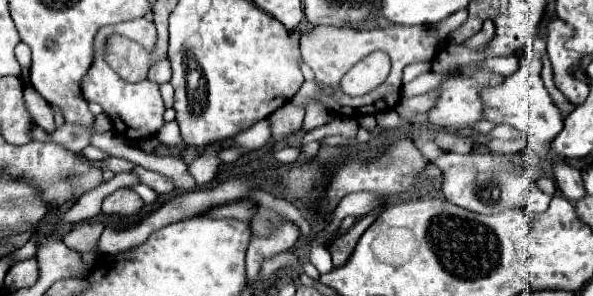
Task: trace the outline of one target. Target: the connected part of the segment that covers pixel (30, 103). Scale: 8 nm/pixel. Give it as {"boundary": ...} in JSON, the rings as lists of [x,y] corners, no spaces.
{"boundary":[[[28,84],[23,91],[23,100],[26,110],[32,116],[32,120],[40,122],[40,128],[44,128],[46,134],[50,136],[56,126],[54,126],[52,112],[50,112],[50,108],[47,108],[47,104],[45,104],[42,96]]]}

